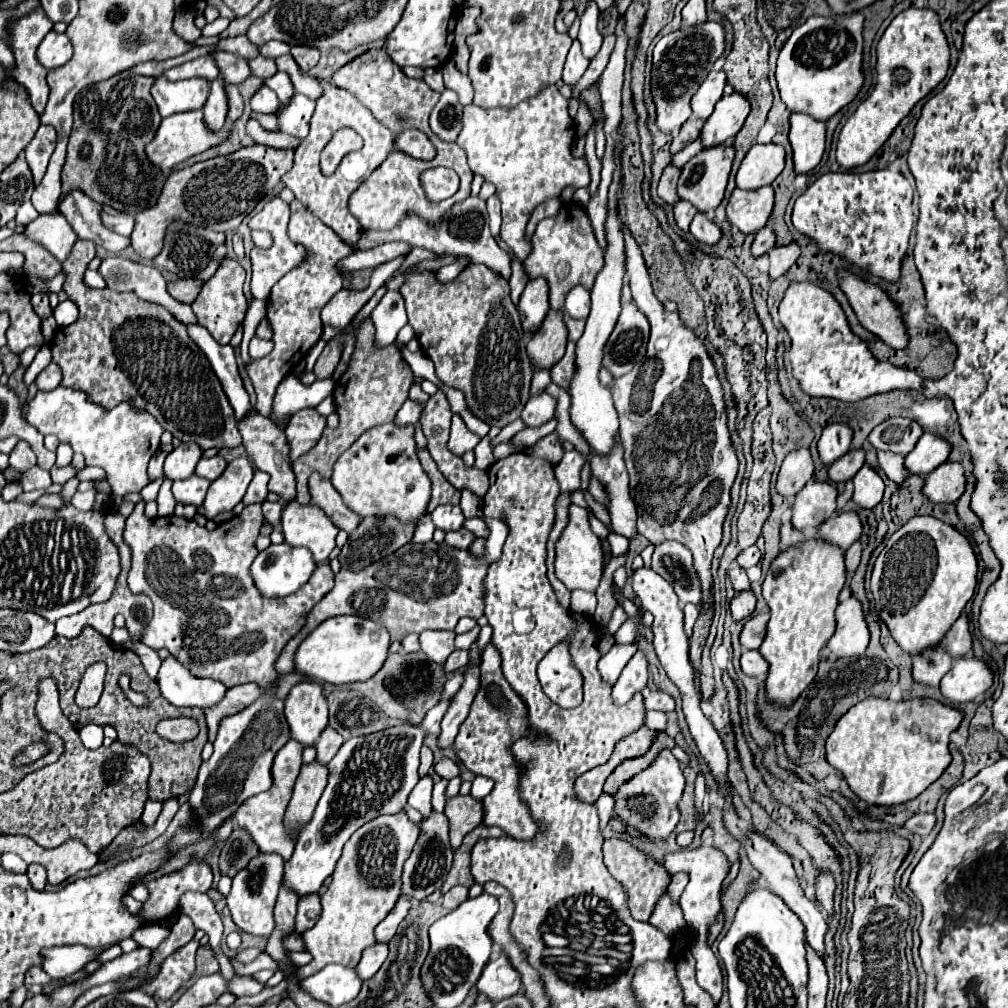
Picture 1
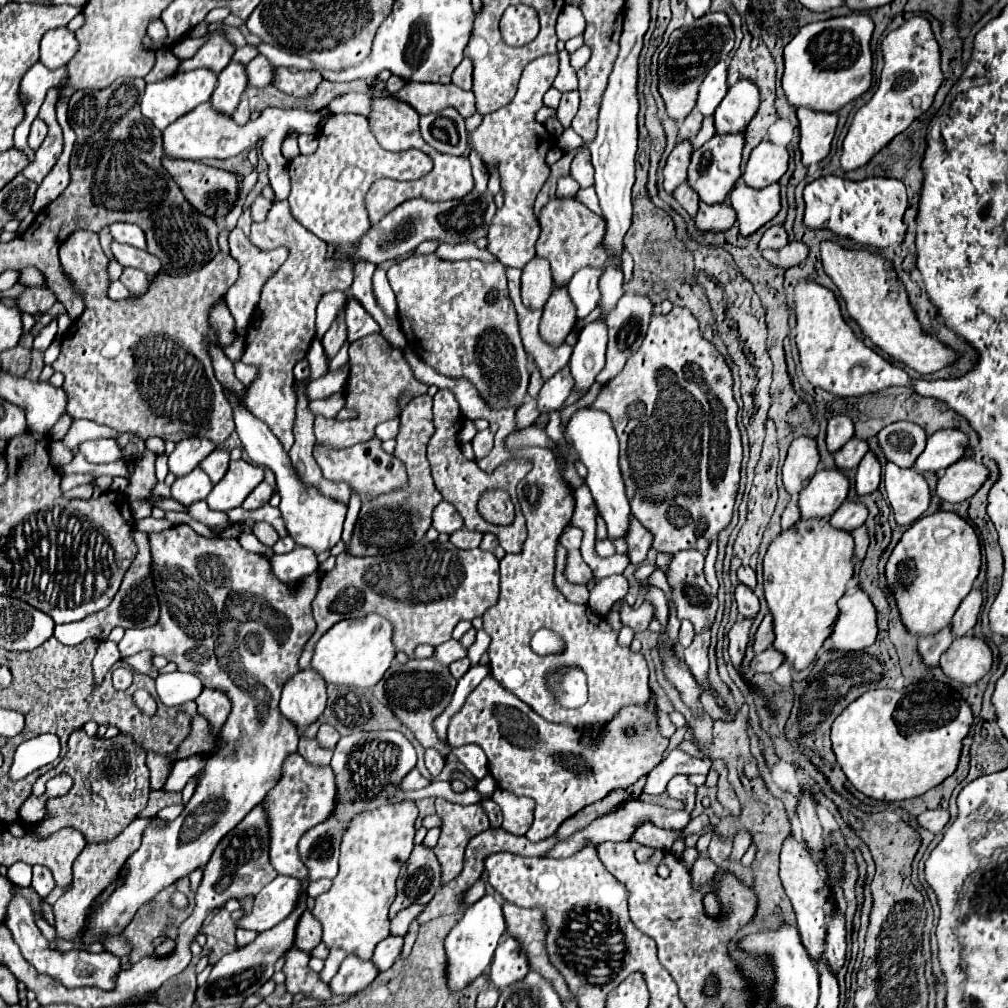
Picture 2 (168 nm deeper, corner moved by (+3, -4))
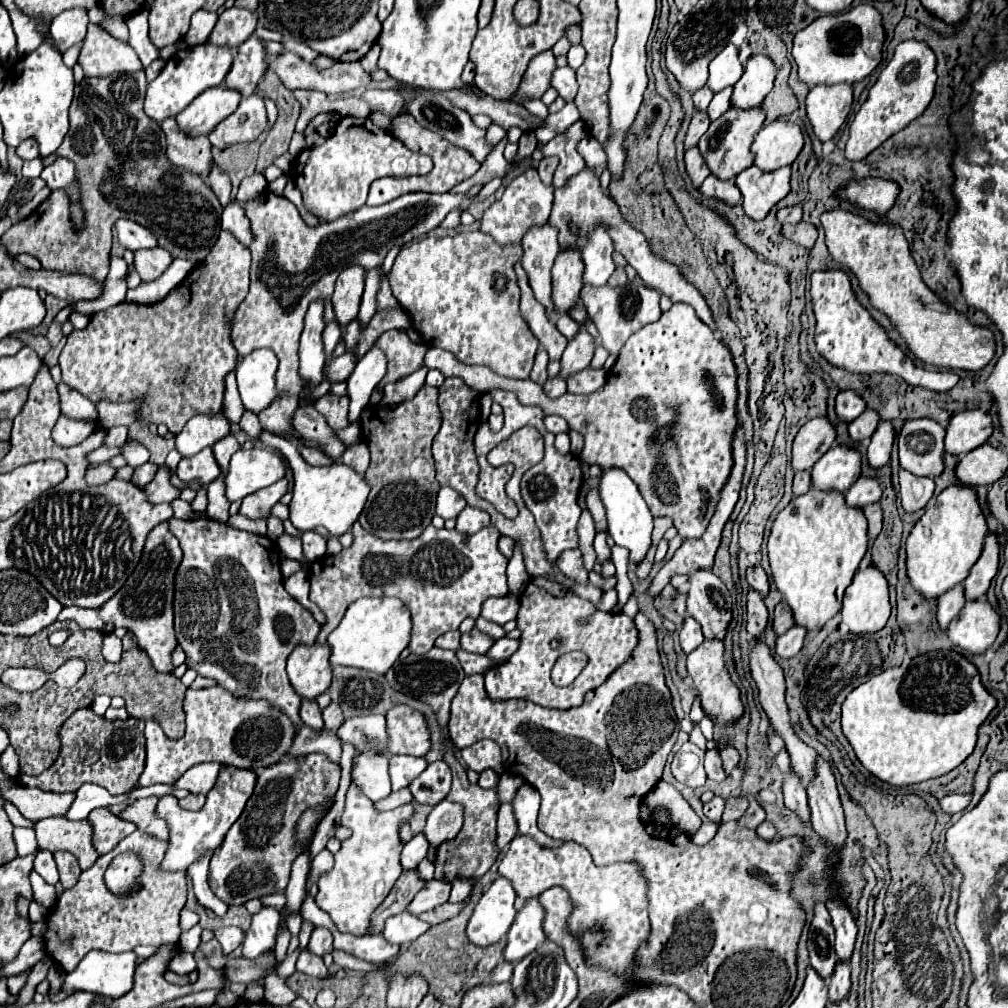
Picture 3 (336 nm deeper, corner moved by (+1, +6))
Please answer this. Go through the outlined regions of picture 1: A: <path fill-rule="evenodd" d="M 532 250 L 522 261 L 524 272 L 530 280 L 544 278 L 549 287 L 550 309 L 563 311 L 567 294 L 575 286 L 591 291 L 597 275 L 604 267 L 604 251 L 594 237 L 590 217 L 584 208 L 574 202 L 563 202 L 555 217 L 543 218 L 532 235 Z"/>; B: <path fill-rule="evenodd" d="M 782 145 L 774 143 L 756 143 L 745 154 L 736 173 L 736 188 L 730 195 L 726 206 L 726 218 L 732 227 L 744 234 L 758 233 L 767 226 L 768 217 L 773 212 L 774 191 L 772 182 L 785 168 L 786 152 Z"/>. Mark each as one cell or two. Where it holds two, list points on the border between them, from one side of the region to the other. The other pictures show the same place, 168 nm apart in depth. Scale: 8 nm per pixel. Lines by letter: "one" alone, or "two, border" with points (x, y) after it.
A: one
B: two, border (770, 185), (763, 185), (750, 190), (736, 187)

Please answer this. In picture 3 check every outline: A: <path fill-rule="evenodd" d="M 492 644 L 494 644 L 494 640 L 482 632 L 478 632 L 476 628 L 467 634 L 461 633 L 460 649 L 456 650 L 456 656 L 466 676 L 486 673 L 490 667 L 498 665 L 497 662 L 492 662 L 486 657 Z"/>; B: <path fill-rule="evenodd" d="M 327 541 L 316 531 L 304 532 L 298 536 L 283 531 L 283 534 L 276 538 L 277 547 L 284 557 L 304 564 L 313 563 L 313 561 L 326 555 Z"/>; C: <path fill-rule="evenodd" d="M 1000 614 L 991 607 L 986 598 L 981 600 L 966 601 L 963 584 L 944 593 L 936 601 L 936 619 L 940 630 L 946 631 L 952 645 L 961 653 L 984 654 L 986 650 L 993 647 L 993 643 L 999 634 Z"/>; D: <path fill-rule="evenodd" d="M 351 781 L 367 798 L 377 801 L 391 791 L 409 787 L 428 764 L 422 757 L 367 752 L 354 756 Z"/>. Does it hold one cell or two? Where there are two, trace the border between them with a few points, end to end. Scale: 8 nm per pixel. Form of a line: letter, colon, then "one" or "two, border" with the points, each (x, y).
A: two, border (459, 649), (472, 652), (485, 655)
B: two, border (300, 535), (301, 553), (308, 562)
C: two, border (966, 601), (951, 620), (947, 630)
D: two, border (389, 755), (387, 771), (392, 790)

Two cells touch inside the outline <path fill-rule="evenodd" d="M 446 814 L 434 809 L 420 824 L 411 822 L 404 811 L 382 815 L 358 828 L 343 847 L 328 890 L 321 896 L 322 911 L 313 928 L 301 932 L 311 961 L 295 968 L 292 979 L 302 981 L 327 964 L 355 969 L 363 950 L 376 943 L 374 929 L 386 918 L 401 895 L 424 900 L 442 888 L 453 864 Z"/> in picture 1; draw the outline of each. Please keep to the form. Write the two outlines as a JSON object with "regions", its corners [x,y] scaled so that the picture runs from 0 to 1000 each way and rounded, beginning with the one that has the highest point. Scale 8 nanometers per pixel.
{"regions":[[[[431,803],[416,817],[416,829],[407,850],[403,852],[399,867],[398,888],[421,893],[438,881],[449,857],[450,844],[445,831],[446,816],[442,808]]],[[[401,805],[390,809],[379,809],[355,821],[340,840],[339,847],[333,855],[325,883],[318,889],[319,904],[311,921],[299,925],[299,934],[303,944],[309,946],[309,953],[303,958],[293,960],[290,971],[300,973],[313,966],[324,956],[333,956],[352,961],[360,942],[373,936],[371,922],[383,911],[398,890],[399,867],[403,852],[407,850],[410,839],[416,829],[416,817],[408,815]]]]}

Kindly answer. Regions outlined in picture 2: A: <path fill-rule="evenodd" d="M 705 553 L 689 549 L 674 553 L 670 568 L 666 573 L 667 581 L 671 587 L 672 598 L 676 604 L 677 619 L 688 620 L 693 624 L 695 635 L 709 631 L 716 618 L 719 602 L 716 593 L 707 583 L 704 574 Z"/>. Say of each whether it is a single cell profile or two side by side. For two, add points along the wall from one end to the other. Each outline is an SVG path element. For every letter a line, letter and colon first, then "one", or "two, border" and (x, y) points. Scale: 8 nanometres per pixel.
A: one

